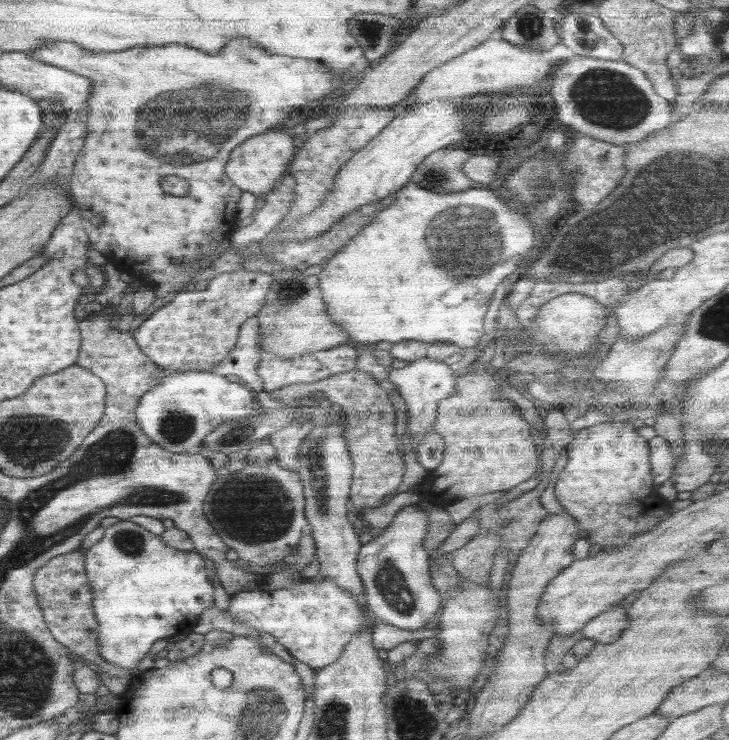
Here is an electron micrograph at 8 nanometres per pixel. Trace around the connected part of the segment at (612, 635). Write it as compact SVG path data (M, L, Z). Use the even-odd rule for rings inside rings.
M608 608L606 612L598 614L590 619L581 629L581 636L584 639L595 640L597 644L608 644L614 642L620 636L620 630L630 626L629 614L624 608Z

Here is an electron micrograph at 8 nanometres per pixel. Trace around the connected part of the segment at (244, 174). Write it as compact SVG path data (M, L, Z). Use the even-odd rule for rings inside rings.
M285 127L268 130L264 134L252 136L246 142L239 144L230 153L230 160L225 164L228 180L244 192L252 193L259 201L268 196L286 175L287 164L293 159L296 147L289 131Z

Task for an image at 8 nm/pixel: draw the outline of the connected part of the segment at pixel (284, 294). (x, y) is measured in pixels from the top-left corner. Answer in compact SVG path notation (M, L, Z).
M318 275L292 276L288 280L275 280L266 295L263 307L257 312L260 336L258 337L258 350L266 350L274 356L290 358L297 354L330 350L348 342L348 335L329 317L326 303L323 299L323 290L319 285Z

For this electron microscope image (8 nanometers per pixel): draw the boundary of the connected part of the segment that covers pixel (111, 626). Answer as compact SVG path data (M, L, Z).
M130 519L122 520L112 524L104 529L102 539L94 544L84 553L84 570L86 570L86 580L88 586L92 590L92 612L94 618L98 622L98 650L99 655L103 656L109 663L132 669L137 666L138 662L142 660L152 648L156 640L166 637L174 637L177 634L186 633L190 631L197 623L208 607L213 606L214 603L214 588L212 582L208 579L208 572L206 572L204 559L200 557L195 551L178 551L166 545L161 537L158 537L139 524L132 522Z

